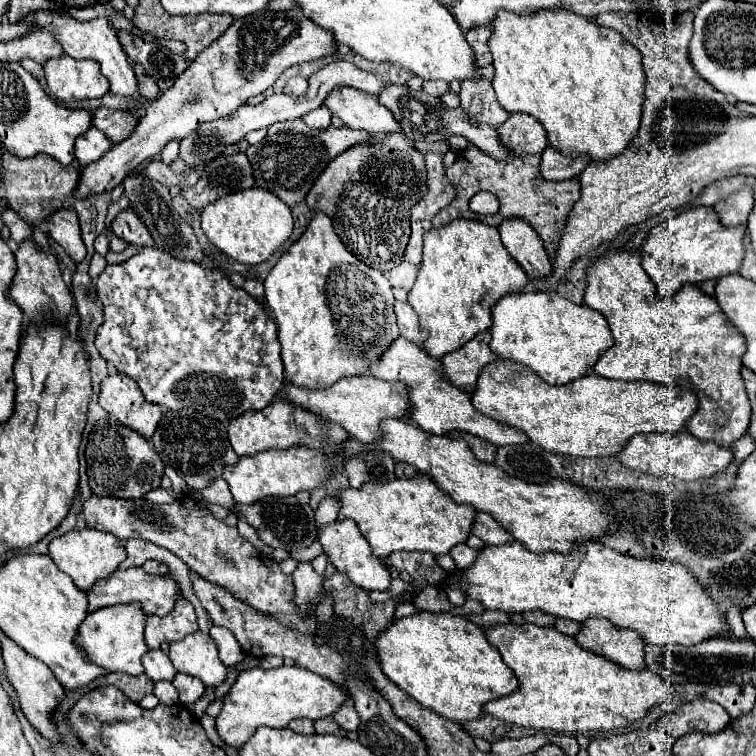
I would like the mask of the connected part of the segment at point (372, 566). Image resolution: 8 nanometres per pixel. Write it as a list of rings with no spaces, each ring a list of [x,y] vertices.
[[[336,518],[332,524],[320,528],[318,542],[322,544],[328,560],[336,566],[336,570],[348,574],[348,578],[356,586],[362,586],[366,590],[386,590],[390,586],[390,580],[392,580],[390,572],[386,570],[382,560],[372,554],[372,550],[368,548],[368,542],[364,540],[364,536],[360,536],[354,520],[348,520],[348,518],[340,520],[340,518]]]

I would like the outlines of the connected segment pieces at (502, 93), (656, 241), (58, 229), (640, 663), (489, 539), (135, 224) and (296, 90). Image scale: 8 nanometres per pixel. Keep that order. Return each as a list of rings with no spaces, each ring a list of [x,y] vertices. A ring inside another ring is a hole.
[[[550,8],[550,10],[538,10],[532,14],[514,14],[508,10],[498,10],[494,20],[492,20],[492,36],[488,40],[490,46],[490,54],[494,58],[494,90],[496,90],[496,98],[500,102],[500,106],[504,110],[508,110],[510,114],[514,112],[526,112],[530,116],[534,116],[536,120],[540,120],[540,124],[546,128],[548,132],[548,142],[556,148],[560,148],[560,152],[568,154],[568,156],[580,156],[580,154],[588,154],[590,160],[606,160],[610,156],[616,156],[620,152],[624,152],[624,148],[628,146],[628,142],[632,142],[632,138],[638,132],[638,124],[640,124],[640,116],[642,116],[642,88],[644,88],[644,70],[642,70],[642,56],[640,52],[614,28],[602,28],[598,26],[594,20],[584,18],[576,12],[570,10],[558,10],[558,8]]]
[[[692,208],[650,230],[648,240],[642,244],[642,266],[656,284],[658,296],[668,298],[684,284],[700,284],[704,280],[736,274],[744,258],[744,234],[744,226],[722,226],[714,208]]]
[[[60,208],[48,218],[50,236],[66,250],[74,262],[82,262],[86,256],[86,246],[80,238],[78,216],[72,208]]]
[[[588,618],[580,624],[576,642],[592,652],[598,652],[612,662],[628,668],[644,668],[644,640],[630,628],[618,628],[604,618]]]
[[[478,512],[476,522],[472,526],[472,534],[482,538],[484,544],[494,544],[494,546],[506,544],[506,542],[512,540],[512,536],[500,526],[500,522],[486,512]]]
[[[132,208],[122,210],[114,222],[112,222],[112,232],[120,238],[124,238],[128,244],[134,246],[154,246],[154,240],[146,228],[146,224],[138,218],[138,214]]]
[[[296,76],[296,78],[290,78],[290,80],[288,80],[288,84],[286,84],[284,92],[286,92],[286,94],[290,94],[290,96],[302,96],[302,94],[306,92],[306,88],[308,88],[306,80],[304,80],[304,78],[300,78],[300,76]]]

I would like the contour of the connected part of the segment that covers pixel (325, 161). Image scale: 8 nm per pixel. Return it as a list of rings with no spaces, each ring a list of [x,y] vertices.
[[[296,118],[296,120],[276,122],[268,126],[268,134],[264,142],[250,146],[246,150],[246,156],[252,164],[256,186],[276,194],[284,204],[294,206],[306,198],[314,180],[338,154],[346,152],[352,146],[368,144],[374,140],[376,138],[370,136],[368,132],[352,130],[348,126],[342,126],[342,128],[330,126],[326,130],[314,130],[314,128],[308,128],[302,118]]]

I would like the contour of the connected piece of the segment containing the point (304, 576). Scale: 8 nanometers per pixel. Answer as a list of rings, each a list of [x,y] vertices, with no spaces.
[[[300,562],[298,568],[292,574],[294,584],[296,584],[296,604],[298,606],[306,606],[308,602],[316,604],[318,596],[320,596],[320,584],[322,584],[322,576],[314,572],[314,568],[308,562]]]

